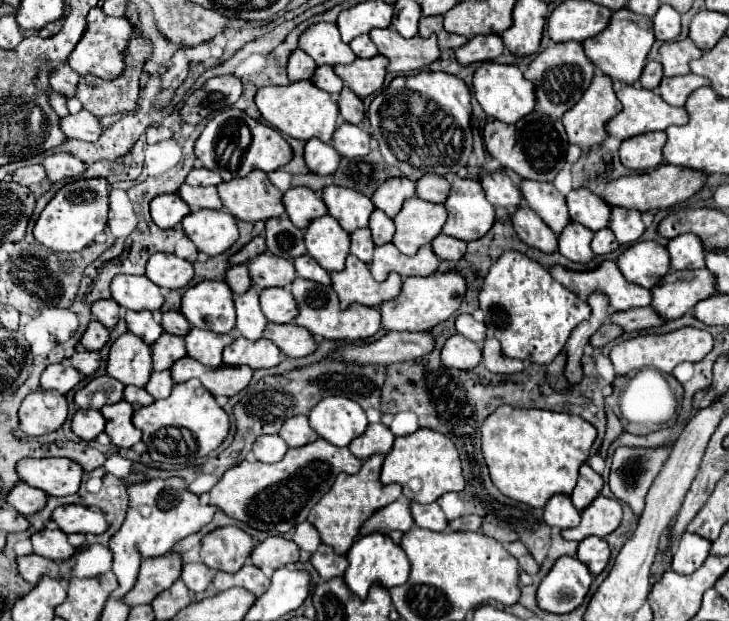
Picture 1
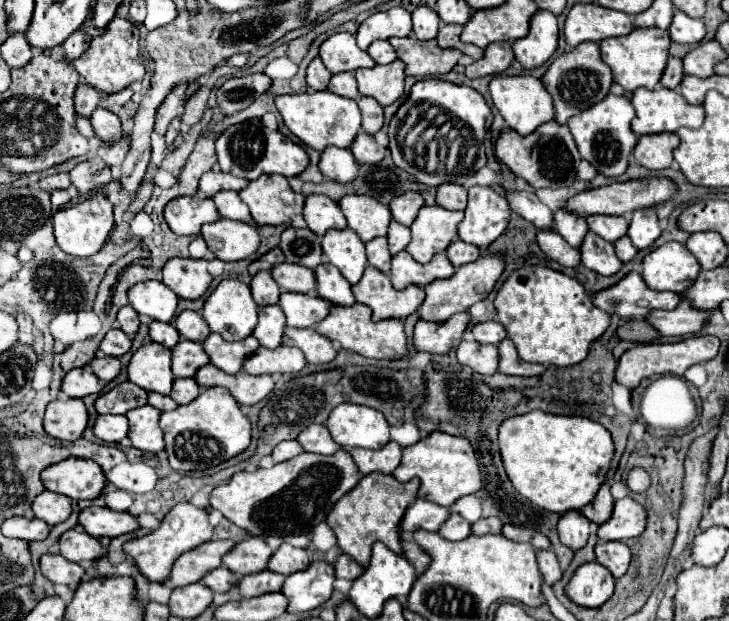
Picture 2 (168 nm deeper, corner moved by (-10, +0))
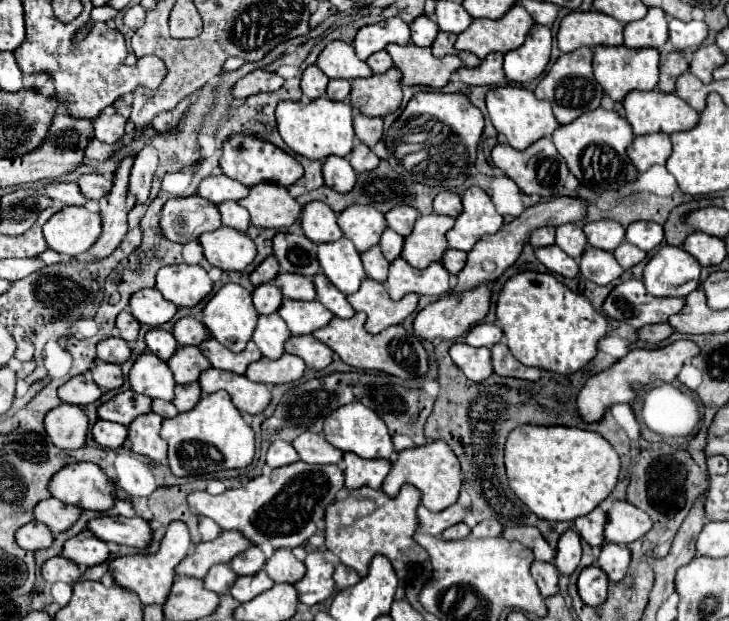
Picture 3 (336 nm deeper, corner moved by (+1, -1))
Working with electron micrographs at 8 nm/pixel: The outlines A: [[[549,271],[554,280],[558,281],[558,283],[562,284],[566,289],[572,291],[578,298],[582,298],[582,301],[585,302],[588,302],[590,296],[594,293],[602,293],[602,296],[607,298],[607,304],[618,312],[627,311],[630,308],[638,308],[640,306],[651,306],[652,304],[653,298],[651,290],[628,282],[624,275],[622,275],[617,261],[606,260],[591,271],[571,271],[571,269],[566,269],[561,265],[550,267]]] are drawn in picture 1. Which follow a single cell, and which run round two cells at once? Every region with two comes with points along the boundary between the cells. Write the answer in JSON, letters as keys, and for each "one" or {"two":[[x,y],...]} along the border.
{"A":"one"}

